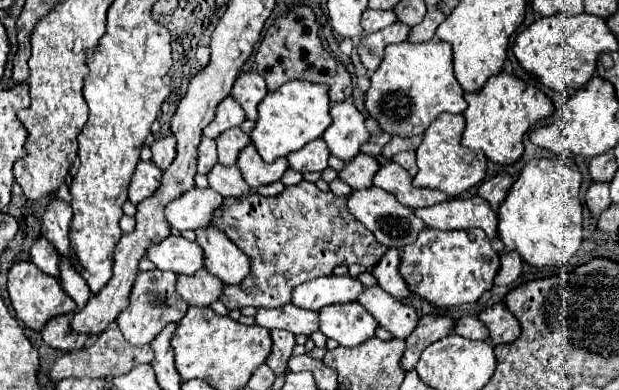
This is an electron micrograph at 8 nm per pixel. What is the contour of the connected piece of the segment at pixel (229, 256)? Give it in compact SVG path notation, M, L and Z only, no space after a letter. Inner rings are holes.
M201 228L195 232L197 244L205 252L205 268L223 284L235 286L251 272L251 260L217 228Z

